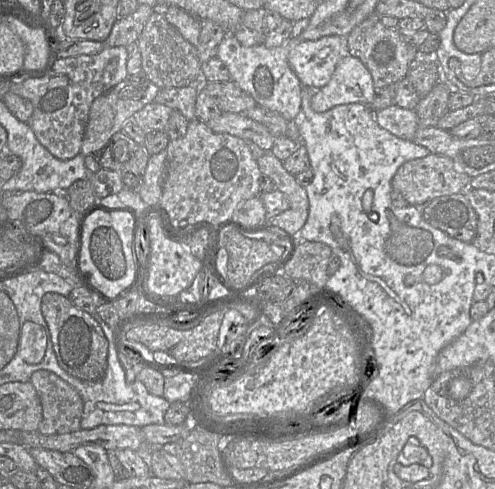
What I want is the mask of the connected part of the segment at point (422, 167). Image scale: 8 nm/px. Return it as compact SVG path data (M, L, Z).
M430 153L402 164L392 178L393 190L397 190L409 205L423 205L436 197L465 193L469 188L471 177L460 171L449 157Z

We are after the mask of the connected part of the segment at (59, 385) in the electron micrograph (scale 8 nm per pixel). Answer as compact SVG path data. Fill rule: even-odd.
M37 370L30 377L42 406L38 431L44 435L59 435L81 429L83 400L78 392L54 373Z

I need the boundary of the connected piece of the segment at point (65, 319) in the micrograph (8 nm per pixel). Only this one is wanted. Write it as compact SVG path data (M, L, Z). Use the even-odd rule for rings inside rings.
M48 292L42 297L41 311L60 367L69 375L83 381L102 380L108 366L109 343L97 321L76 307L68 297L55 292Z

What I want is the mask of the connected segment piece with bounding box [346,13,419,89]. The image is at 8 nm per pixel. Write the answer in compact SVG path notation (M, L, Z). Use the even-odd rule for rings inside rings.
M375 13L357 25L346 36L346 41L349 54L360 59L370 71L376 89L395 84L405 78L419 51L418 47L402 39L398 29L384 26L380 16Z

